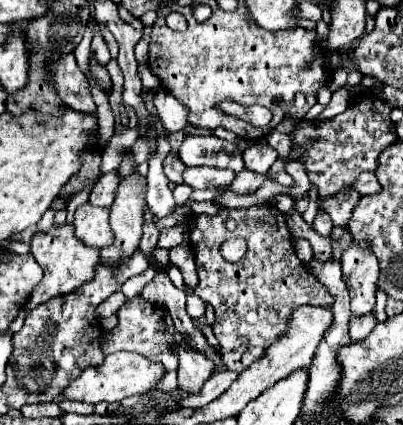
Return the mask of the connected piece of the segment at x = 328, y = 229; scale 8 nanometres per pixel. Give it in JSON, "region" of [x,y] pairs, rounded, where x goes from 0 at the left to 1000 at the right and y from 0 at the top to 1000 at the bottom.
{"region":[[[789,496],[789,506],[779,511],[779,525],[774,525],[774,539],[779,539],[789,553],[814,558],[814,553],[824,548],[824,515],[819,515],[804,496]]]}

